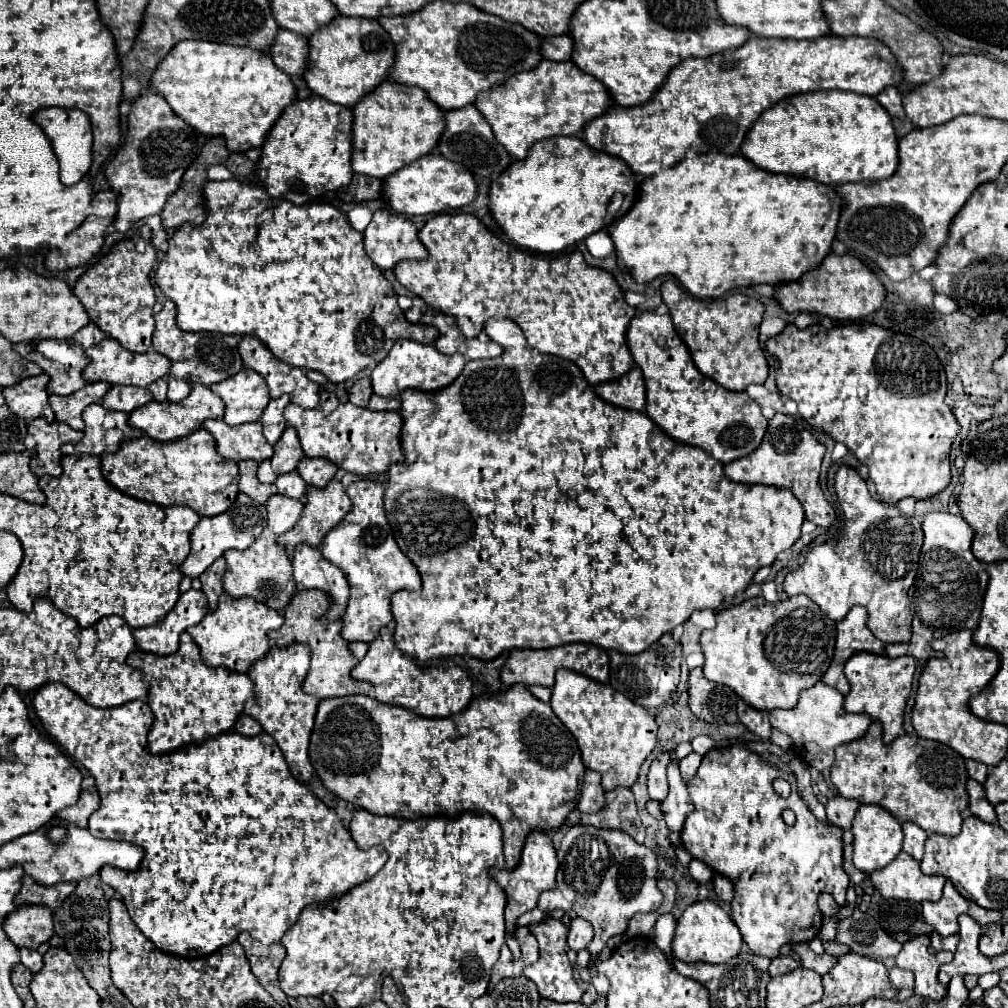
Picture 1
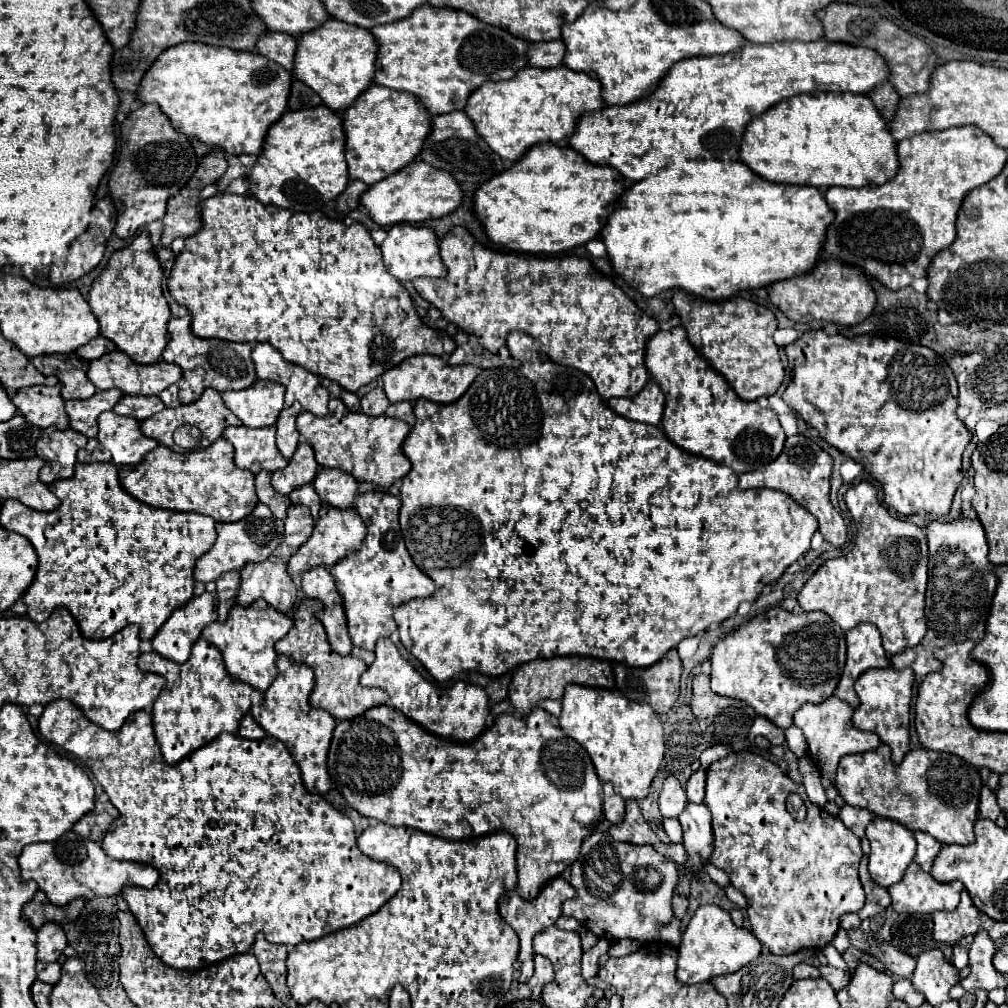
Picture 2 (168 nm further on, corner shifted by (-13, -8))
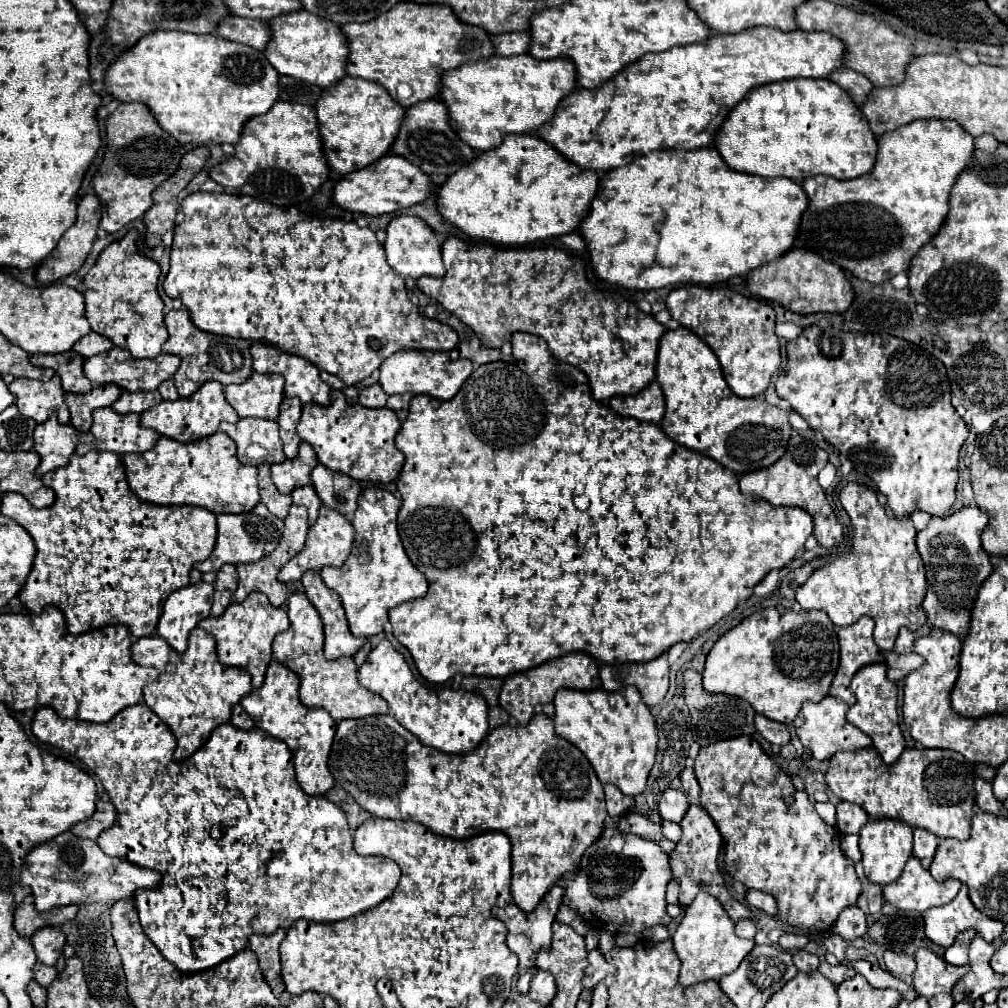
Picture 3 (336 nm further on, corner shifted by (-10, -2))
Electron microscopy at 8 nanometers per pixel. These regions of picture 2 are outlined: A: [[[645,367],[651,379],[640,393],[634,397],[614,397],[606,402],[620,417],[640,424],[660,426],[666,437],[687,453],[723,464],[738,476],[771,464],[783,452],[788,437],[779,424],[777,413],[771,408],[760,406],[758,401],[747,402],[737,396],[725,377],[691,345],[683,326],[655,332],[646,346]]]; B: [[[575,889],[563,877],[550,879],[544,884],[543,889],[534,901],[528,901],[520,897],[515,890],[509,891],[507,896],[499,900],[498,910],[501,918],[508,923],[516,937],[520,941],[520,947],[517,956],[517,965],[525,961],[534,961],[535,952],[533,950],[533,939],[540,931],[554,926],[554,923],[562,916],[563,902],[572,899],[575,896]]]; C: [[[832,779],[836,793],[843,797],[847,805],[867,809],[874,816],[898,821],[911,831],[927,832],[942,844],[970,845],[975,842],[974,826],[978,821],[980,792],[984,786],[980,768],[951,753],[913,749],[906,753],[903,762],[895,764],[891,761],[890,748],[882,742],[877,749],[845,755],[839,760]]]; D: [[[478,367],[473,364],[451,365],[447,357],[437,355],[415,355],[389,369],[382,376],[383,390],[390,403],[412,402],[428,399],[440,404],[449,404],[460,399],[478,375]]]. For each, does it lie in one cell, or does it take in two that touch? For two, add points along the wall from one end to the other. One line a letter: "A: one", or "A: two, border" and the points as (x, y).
A: two, border (651, 379), (656, 382), (664, 397), (660, 425)
B: one
C: one
D: one

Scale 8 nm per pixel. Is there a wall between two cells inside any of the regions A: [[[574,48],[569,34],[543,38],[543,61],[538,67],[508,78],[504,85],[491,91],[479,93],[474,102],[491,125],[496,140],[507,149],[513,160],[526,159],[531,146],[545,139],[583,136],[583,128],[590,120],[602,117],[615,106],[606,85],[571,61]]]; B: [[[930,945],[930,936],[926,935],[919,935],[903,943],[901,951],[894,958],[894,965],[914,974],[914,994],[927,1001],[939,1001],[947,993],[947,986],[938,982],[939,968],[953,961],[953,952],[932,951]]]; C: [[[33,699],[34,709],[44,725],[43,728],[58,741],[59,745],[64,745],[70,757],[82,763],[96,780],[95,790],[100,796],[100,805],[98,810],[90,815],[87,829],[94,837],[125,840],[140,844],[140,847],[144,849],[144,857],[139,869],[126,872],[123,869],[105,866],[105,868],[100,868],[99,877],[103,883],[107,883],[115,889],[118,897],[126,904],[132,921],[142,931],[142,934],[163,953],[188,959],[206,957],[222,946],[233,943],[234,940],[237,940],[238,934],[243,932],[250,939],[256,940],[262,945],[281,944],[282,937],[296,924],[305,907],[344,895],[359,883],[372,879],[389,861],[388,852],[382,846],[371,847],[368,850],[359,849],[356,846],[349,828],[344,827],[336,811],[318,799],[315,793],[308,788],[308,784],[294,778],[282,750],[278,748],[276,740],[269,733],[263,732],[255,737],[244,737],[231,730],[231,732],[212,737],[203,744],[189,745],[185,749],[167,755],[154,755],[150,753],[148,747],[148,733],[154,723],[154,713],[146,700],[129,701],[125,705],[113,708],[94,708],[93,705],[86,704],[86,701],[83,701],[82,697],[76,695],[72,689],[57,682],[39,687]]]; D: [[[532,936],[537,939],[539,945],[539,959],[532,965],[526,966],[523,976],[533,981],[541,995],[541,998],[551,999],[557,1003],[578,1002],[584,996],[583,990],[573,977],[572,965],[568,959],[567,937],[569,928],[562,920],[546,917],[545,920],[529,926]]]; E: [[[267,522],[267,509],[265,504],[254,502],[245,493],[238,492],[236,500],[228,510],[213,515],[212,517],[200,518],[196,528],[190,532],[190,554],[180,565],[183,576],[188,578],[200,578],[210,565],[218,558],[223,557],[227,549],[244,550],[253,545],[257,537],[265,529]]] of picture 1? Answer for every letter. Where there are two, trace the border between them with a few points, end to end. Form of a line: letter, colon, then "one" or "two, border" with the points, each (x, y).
A: two, border (543, 59), (557, 61), (570, 60)
B: one
C: one
D: one
E: one

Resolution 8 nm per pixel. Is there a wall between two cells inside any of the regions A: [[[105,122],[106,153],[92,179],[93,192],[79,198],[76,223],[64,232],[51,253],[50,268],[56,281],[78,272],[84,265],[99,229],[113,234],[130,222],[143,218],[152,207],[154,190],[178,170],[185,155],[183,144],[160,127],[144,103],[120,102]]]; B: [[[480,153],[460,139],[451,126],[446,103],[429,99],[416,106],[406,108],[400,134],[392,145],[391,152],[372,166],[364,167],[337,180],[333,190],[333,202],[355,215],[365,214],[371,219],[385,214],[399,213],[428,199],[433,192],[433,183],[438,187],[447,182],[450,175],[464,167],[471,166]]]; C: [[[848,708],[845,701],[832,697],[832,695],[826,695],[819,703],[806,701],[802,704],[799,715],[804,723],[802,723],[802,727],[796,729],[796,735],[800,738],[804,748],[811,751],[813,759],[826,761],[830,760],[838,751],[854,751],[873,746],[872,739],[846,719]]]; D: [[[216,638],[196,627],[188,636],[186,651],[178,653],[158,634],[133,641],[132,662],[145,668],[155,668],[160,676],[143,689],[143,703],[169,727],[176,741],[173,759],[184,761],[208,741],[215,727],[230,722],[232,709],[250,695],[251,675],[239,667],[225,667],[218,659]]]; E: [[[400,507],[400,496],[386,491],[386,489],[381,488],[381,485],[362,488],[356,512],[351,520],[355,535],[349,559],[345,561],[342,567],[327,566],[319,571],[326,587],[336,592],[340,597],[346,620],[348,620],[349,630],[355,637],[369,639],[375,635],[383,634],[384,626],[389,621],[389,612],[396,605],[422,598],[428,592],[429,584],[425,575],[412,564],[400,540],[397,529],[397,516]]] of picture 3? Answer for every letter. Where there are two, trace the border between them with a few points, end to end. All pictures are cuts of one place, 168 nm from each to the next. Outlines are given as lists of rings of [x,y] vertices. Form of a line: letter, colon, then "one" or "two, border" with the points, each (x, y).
A: two, border (93, 192), (100, 203), (99, 228)
B: two, border (391, 153), (401, 154), (407, 160), (417, 165), (432, 180)
C: one
D: one
E: one

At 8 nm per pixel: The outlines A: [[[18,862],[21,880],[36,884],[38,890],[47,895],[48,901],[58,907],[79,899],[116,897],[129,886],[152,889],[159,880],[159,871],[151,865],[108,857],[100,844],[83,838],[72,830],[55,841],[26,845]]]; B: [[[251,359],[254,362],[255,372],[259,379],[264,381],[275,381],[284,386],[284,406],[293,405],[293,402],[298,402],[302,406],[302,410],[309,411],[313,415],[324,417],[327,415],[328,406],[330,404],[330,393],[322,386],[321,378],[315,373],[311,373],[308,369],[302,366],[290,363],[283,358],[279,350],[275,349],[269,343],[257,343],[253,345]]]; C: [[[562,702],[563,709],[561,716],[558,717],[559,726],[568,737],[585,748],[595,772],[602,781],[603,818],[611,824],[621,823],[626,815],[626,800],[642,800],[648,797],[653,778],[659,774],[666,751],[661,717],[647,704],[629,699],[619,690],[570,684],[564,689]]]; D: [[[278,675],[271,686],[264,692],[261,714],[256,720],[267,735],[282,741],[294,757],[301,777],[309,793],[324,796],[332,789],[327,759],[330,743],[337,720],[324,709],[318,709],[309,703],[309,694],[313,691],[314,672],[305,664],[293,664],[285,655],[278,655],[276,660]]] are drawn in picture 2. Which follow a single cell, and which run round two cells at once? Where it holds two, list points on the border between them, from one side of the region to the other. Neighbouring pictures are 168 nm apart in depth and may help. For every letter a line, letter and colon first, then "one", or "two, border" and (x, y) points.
A: one
B: one
C: two, border (602, 782), (608, 782), (625, 800)
D: one

